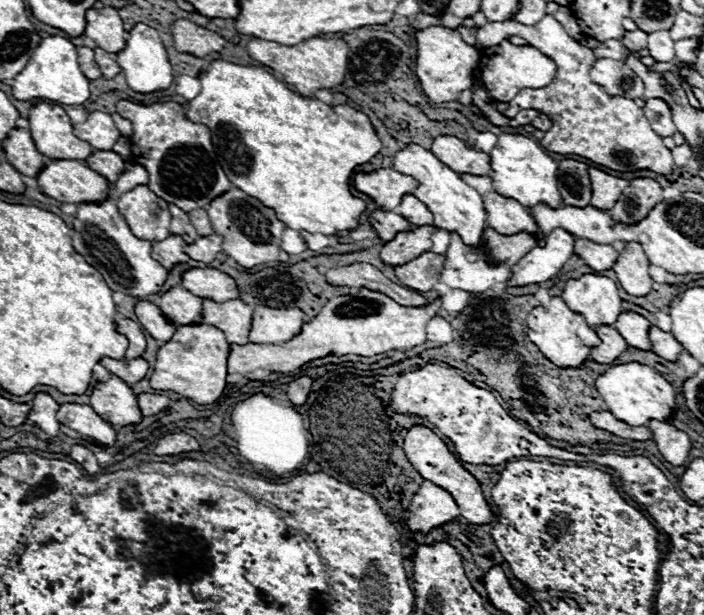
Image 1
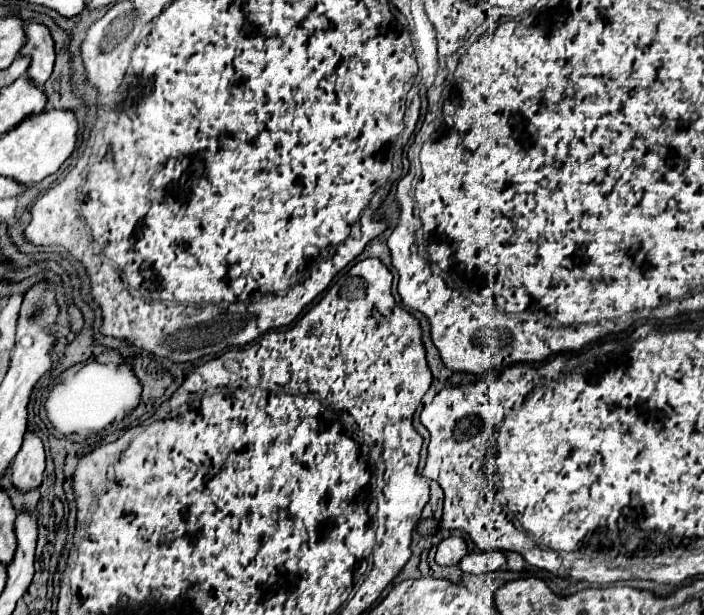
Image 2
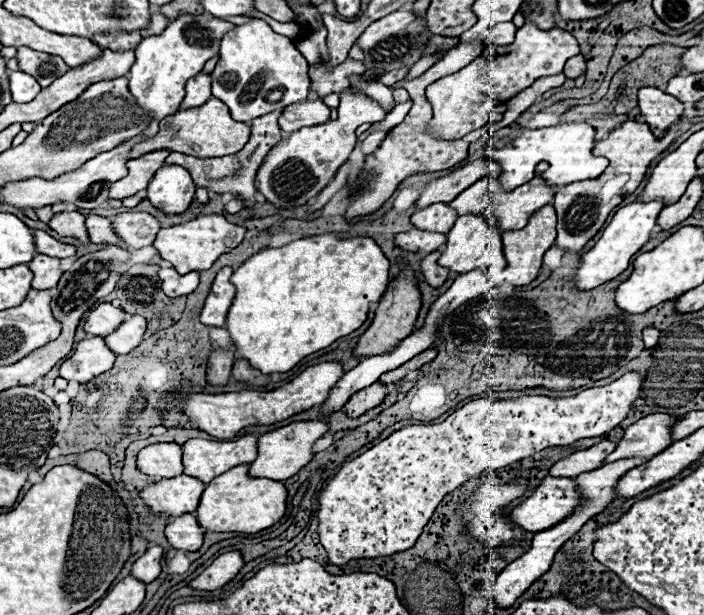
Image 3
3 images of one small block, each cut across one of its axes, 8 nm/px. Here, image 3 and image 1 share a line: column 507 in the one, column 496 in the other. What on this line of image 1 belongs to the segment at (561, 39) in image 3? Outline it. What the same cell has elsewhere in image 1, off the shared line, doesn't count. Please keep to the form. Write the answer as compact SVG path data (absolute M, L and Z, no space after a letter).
M508 40L490 48L480 48L478 70L488 96L498 102L510 102L522 88L544 88L556 76L554 60L544 56L534 46L514 46Z

